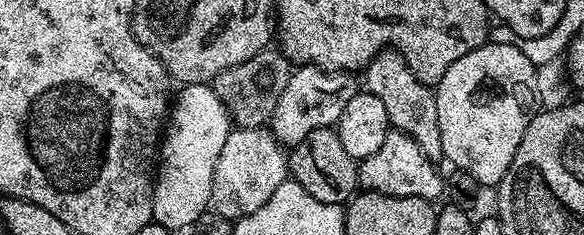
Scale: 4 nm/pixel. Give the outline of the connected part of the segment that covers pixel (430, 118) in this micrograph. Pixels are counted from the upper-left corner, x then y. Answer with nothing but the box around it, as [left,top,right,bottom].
[362,48,443,162]

